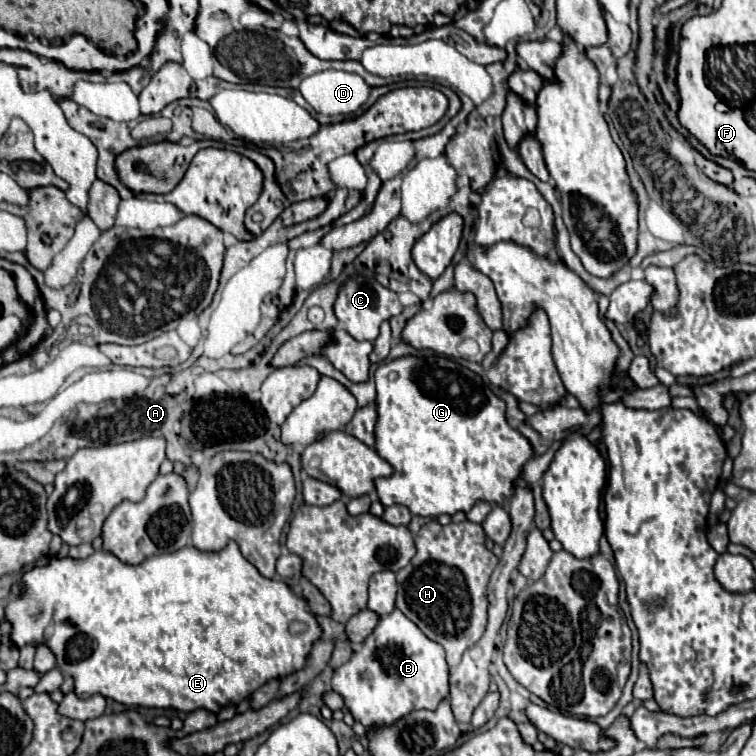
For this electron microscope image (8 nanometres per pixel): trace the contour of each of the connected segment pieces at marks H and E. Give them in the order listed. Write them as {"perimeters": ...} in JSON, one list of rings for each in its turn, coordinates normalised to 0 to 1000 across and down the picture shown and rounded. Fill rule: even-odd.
{"perimeters":[[[[579,689],[563,692],[548,710],[550,734],[524,758],[526,790],[524,803],[553,827],[553,832],[590,858],[595,885],[608,877],[611,864],[632,851],[643,832],[646,766],[659,739],[640,721],[638,694],[611,689],[585,697]]],[[[304,716],[299,726],[294,726],[291,731],[267,731],[259,724],[243,724],[233,731],[204,734],[185,747],[167,747],[140,729],[130,729],[111,742],[95,742],[93,737],[87,739],[69,737],[63,750],[48,750],[37,755],[29,763],[26,774],[32,776],[32,784],[21,787],[21,782],[16,782],[16,795],[8,800],[8,819],[16,824],[16,848],[21,851],[21,856],[29,856],[34,851],[42,851],[42,853],[61,851],[74,864],[77,885],[98,896],[101,919],[106,925],[116,925],[132,917],[167,935],[204,935],[204,938],[222,935],[222,938],[233,938],[243,943],[254,943],[259,938],[275,938],[280,943],[288,943],[291,938],[302,933],[315,933],[323,925],[328,925],[333,914],[354,903],[360,893],[378,896],[384,890],[402,885],[402,872],[407,872],[407,856],[413,856],[413,851],[418,851],[418,845],[423,845],[426,840],[426,829],[418,821],[418,813],[410,808],[407,795],[392,787],[376,769],[347,763],[341,753],[317,731],[310,716]]]]}

